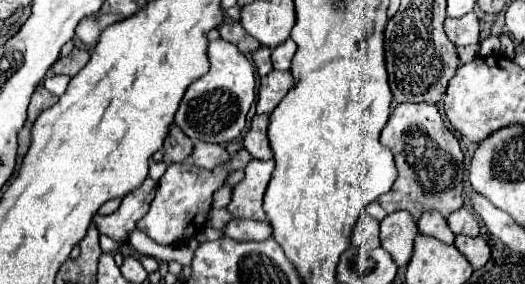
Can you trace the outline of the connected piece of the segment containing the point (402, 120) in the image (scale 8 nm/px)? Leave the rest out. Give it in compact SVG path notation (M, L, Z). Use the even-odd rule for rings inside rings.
M399 104L391 116L389 122L385 124L381 132L381 142L391 148L395 156L395 164L399 170L399 176L393 184L393 188L379 198L379 204L383 206L385 212L397 212L397 210L407 210L415 220L427 210L437 210L441 216L449 216L451 212L459 210L463 206L463 182L465 182L465 158L461 152L461 146L457 138L445 128L441 114L435 106L431 104Z

